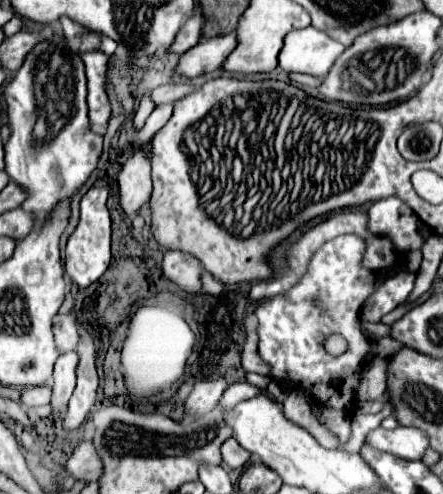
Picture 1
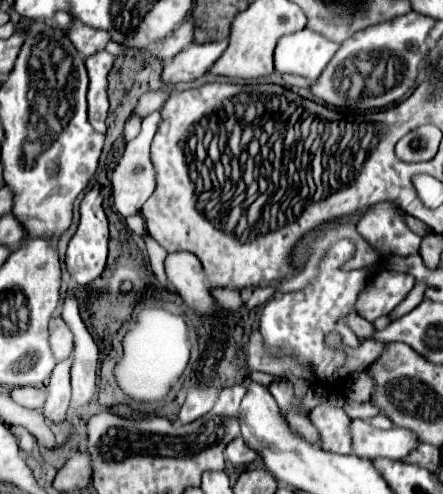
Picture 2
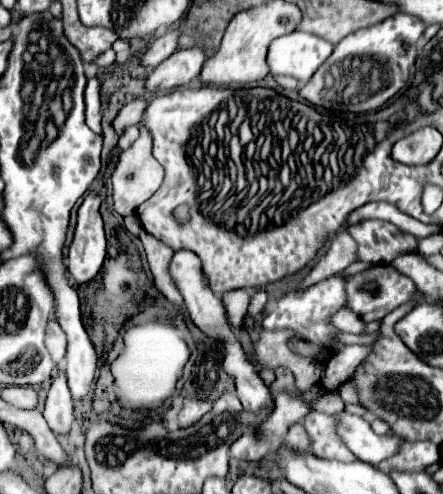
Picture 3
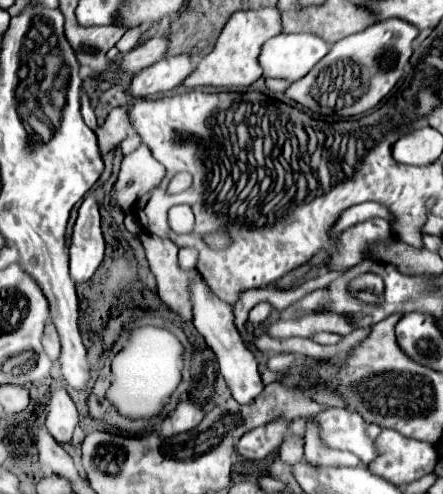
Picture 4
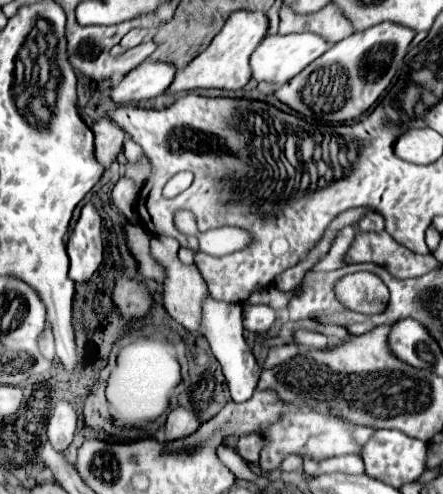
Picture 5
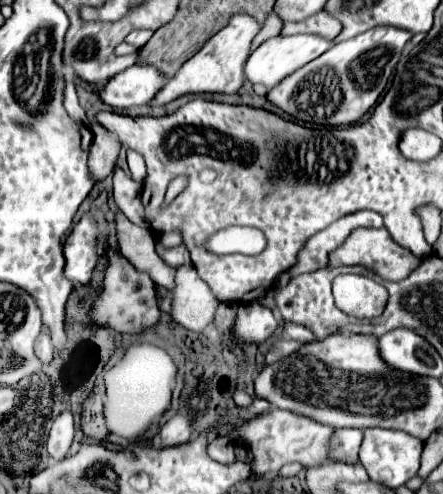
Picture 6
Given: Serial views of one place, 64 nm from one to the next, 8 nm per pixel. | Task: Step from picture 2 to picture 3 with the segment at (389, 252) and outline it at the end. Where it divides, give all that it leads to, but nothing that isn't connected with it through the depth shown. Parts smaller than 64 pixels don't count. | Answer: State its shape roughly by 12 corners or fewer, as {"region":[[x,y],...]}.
{"region":[[384,220],[348,226],[358,262],[390,264],[418,240]]}

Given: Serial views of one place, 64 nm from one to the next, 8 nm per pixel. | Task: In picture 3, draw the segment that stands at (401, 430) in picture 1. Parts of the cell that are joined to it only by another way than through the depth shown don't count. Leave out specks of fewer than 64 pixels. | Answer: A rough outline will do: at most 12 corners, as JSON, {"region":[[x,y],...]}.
{"region":[[342,410],[336,434],[362,462],[378,464],[400,436],[374,434],[368,420]]}

